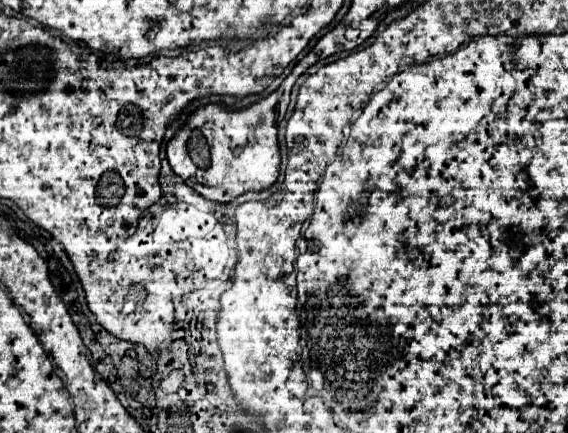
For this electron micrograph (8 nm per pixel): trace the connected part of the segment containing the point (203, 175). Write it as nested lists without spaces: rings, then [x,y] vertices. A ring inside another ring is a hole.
[[[280,86],[276,92],[240,110],[232,110],[226,104],[218,102],[200,106],[186,118],[182,128],[168,142],[168,160],[172,170],[190,188],[194,188],[198,194],[214,202],[230,202],[246,190],[264,190],[272,186],[278,178],[278,166],[280,166],[276,126],[286,114],[288,100],[290,92],[284,92],[284,86]],[[194,128],[198,128],[208,140],[210,146],[208,168],[198,168],[188,156],[186,140]]]

